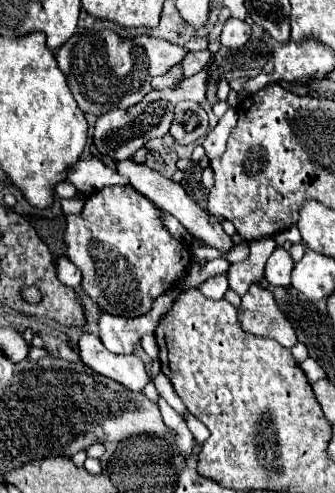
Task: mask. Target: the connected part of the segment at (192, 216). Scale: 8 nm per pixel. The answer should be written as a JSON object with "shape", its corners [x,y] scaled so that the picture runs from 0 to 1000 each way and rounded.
{"shape":[[[361,325],[361,329],[349,333],[349,345],[355,345],[355,353],[379,357],[385,369],[391,369],[391,377],[397,377],[409,389],[421,389],[427,398],[439,398],[463,418],[475,418],[481,426],[510,430],[510,434],[564,467],[570,479],[594,483],[594,487],[612,491],[618,499],[648,503],[648,507],[660,507],[660,511],[684,511],[684,507],[696,503],[696,487],[690,487],[690,479],[678,479],[678,475],[666,471],[660,450],[654,450],[642,438],[618,434],[594,414],[582,414],[582,410],[558,398],[558,389],[546,385],[540,373],[516,369],[510,361],[481,357],[475,349],[439,341],[433,333],[397,333],[391,325]]]}

